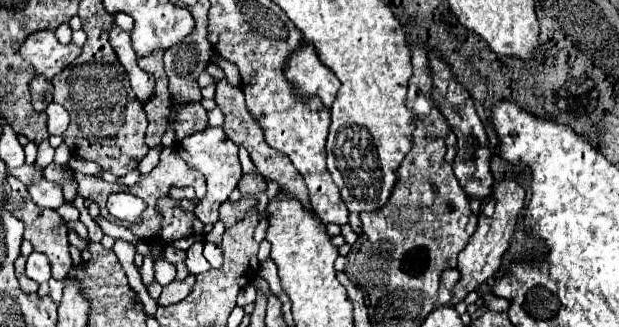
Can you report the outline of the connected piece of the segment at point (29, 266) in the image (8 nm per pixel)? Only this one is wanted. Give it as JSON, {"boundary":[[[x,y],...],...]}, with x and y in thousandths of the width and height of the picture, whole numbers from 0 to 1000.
{"boundary":[[[52,774],[42,804],[42,841],[58,865],[74,865],[81,853],[81,798],[68,774]]]}

